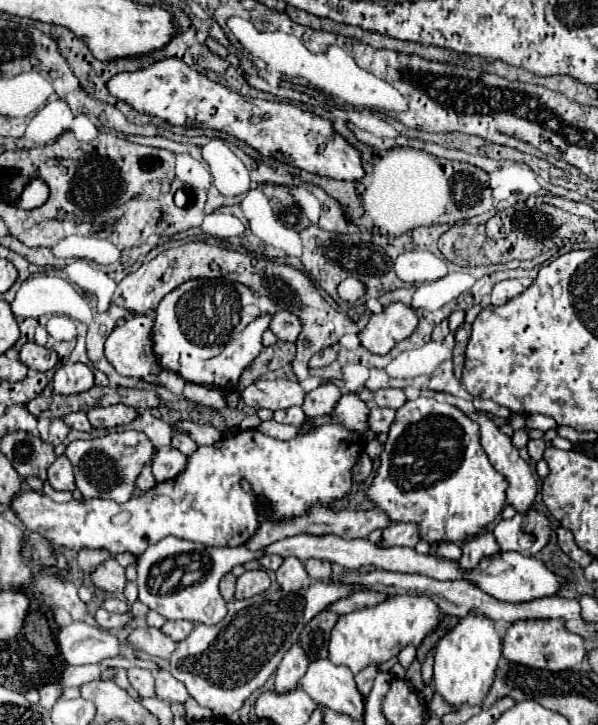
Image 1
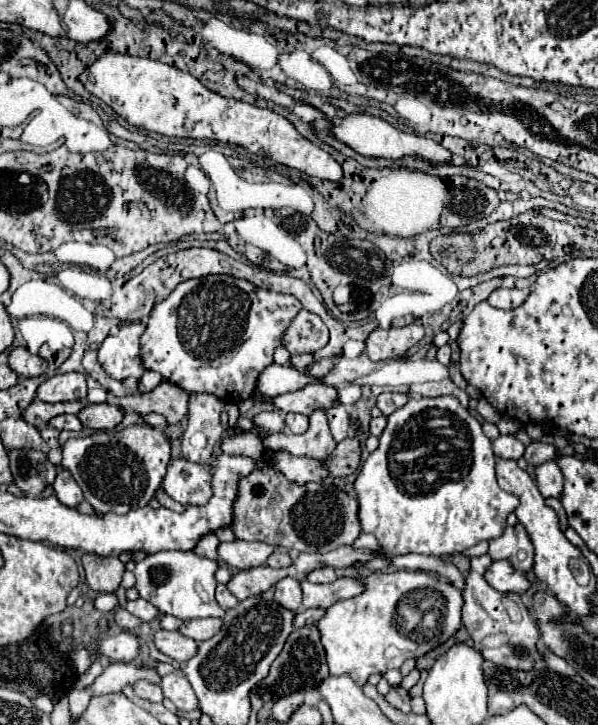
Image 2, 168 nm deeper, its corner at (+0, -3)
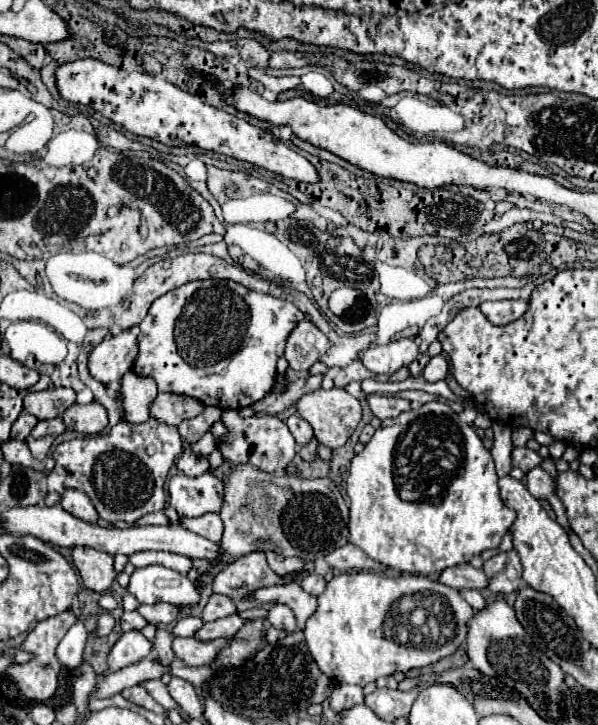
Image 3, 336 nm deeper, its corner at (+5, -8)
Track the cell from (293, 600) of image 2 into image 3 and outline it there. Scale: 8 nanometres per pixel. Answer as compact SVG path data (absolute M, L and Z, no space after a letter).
M274 604L268 610L268 622L274 628L286 630L286 632L294 632L296 630L296 618L292 616L292 610L286 604Z

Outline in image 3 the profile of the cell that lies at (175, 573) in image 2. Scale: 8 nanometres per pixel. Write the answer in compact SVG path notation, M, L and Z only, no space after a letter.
M166 566L136 568L130 576L128 592L134 594L140 604L166 602L180 610L194 608L200 602L200 586L186 574Z

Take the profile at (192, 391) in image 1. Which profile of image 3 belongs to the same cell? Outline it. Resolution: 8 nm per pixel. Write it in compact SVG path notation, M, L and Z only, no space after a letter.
M184 448L182 456L176 462L178 470L184 472L186 476L200 476L204 472L210 470L210 462L206 456L198 456L196 452L192 452L192 448Z

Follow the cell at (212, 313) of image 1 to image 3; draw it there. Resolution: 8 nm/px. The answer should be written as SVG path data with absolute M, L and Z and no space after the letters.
M232 280L188 282L156 298L148 310L148 316L140 322L140 350L134 362L134 372L138 376L154 378L160 392L192 396L204 406L216 406L220 410L252 406L272 390L276 360L284 354L288 334L304 318L306 316L292 302L252 292Z

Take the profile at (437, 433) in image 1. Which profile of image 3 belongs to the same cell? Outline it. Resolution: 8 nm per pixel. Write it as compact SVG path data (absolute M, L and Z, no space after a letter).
M428 402L418 410L384 420L366 448L354 456L346 494L350 498L350 542L360 546L370 558L388 564L390 570L408 574L432 574L470 562L482 550L498 548L502 536L516 520L516 512L500 500L498 474L490 452L474 428L464 424L444 402Z

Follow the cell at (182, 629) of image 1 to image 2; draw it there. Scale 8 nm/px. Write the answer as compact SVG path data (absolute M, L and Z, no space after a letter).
M219 617L191 619L191 621L185 621L179 631L181 631L183 635L195 639L195 641L205 641L205 639L211 639L213 635L219 633L221 623L223 623L223 619L219 619Z

